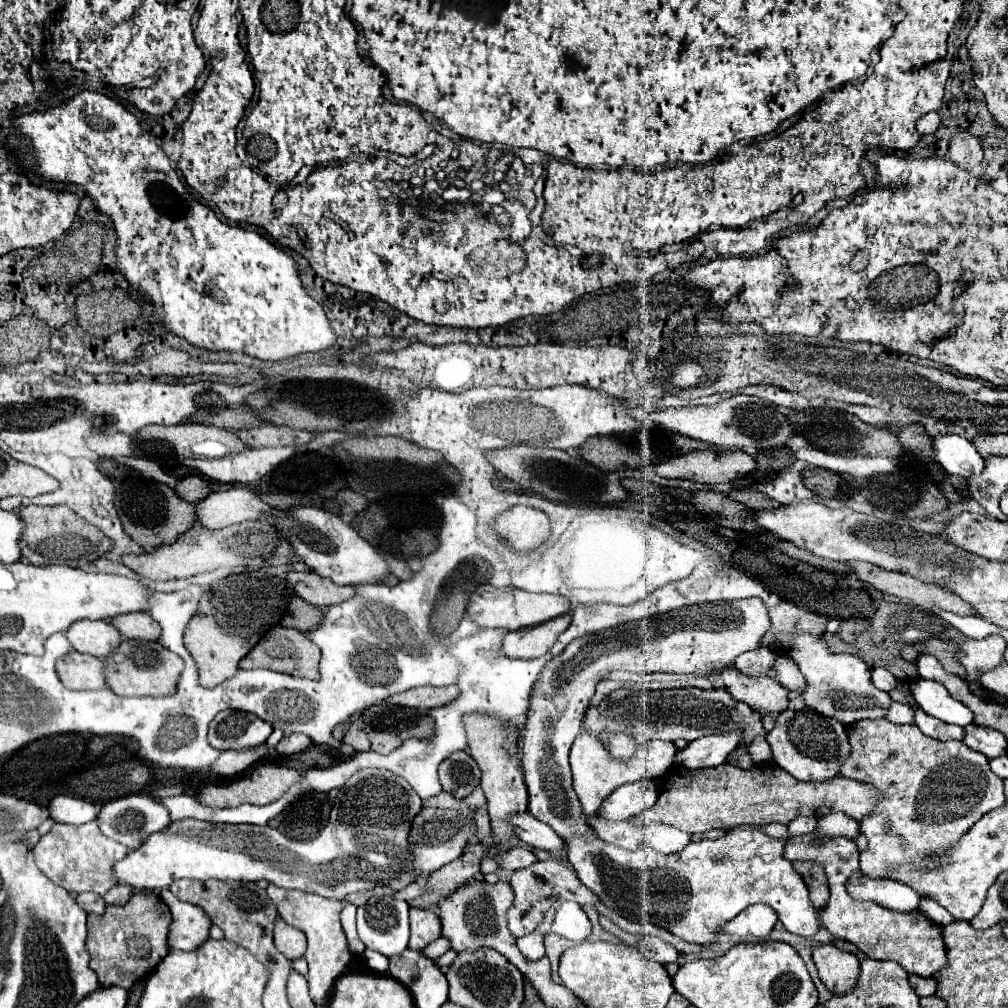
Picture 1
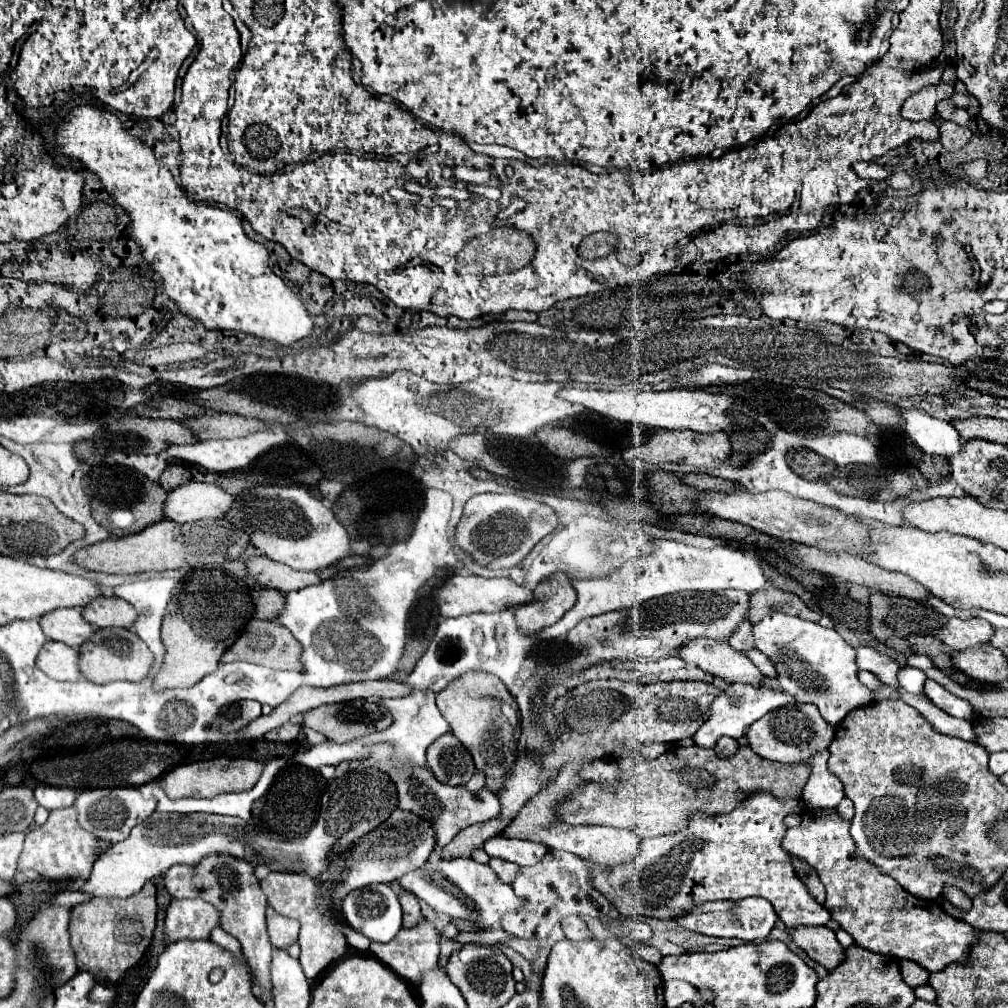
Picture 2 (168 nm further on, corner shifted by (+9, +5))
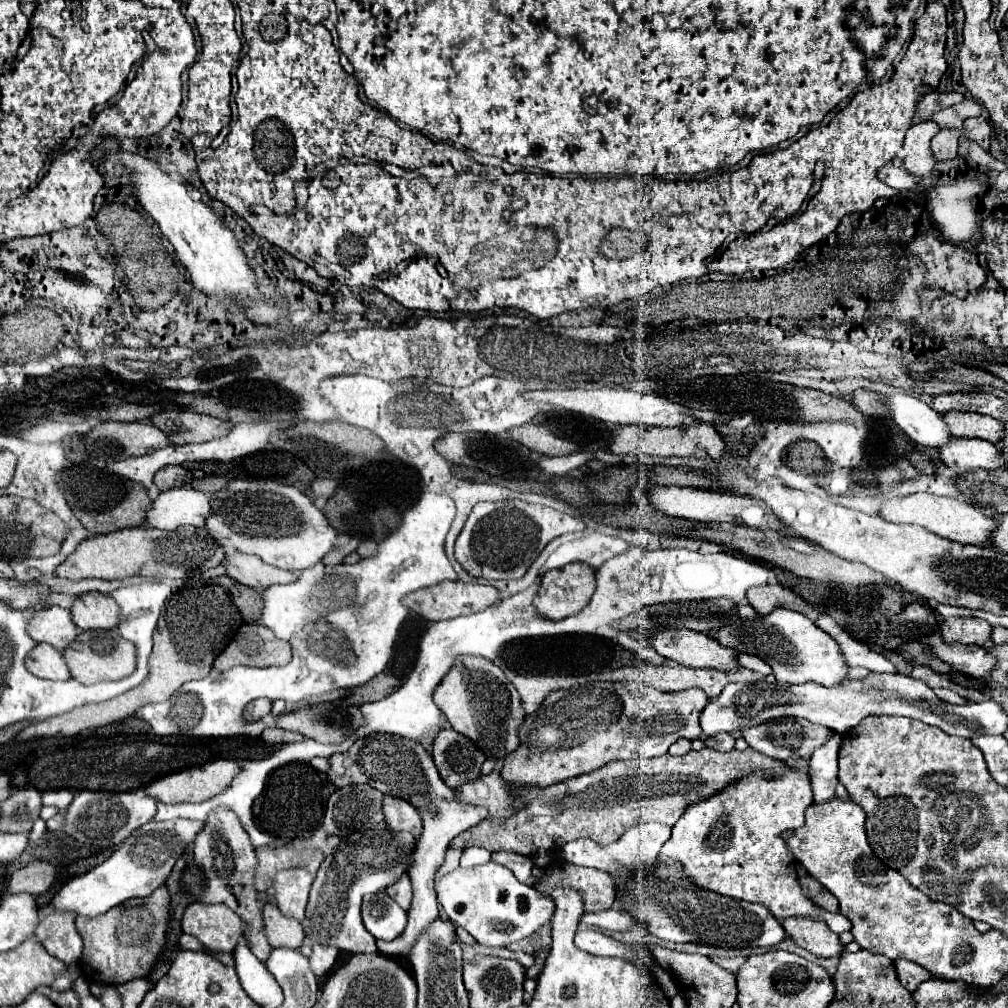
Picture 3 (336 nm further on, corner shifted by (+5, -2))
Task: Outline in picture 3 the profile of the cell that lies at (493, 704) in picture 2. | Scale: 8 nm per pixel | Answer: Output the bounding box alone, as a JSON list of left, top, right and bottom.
[433,658,525,758]

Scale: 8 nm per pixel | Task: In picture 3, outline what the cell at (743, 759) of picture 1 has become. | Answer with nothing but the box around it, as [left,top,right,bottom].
[703,732,735,752]

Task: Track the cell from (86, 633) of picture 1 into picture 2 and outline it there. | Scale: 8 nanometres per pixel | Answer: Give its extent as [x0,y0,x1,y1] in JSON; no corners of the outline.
[41,609,95,647]

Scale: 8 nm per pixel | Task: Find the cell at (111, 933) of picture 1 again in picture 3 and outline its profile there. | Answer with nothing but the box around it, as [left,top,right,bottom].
[77,886,169,984]

